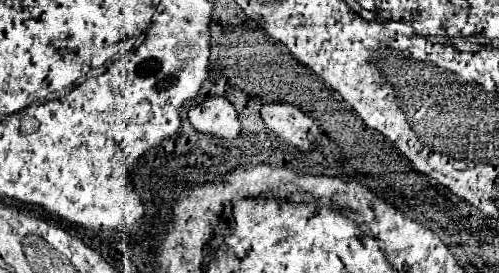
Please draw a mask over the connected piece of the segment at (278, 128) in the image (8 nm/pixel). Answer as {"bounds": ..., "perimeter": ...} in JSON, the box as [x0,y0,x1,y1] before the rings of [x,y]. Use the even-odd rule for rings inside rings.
{"bounds":[261,104,319,150],"perimeter":[[[267,104],[261,106],[261,118],[271,132],[281,140],[307,150],[309,144],[319,136],[319,128],[293,104]]]}

